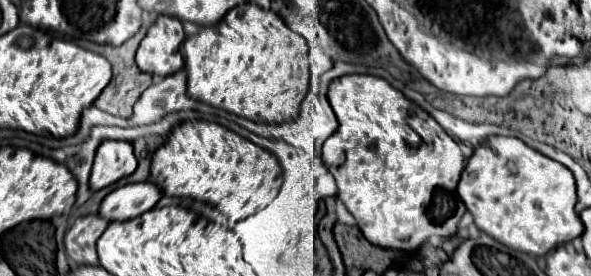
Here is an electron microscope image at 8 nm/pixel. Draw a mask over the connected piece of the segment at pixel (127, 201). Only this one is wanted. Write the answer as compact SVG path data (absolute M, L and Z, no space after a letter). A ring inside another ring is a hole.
M130 183L114 189L100 205L100 215L108 221L128 221L150 211L162 197L154 183Z

